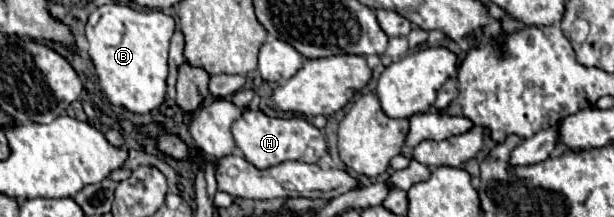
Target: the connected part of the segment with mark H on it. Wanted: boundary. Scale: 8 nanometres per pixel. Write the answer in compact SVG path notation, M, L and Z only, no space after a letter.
M246 110L242 118L232 124L232 134L236 146L244 152L246 160L260 170L282 164L286 160L318 162L326 154L324 134L302 118L268 118L260 110Z

